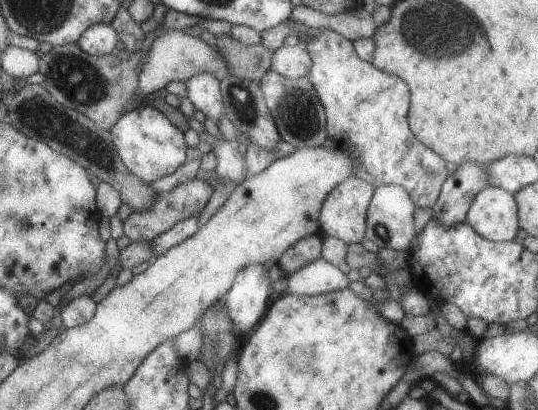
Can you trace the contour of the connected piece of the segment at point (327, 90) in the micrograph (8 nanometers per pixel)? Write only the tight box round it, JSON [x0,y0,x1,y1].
[300,30,447,208]

